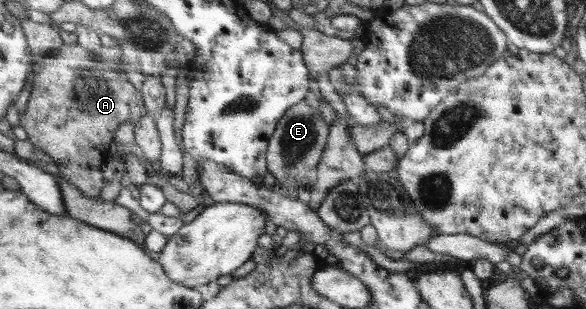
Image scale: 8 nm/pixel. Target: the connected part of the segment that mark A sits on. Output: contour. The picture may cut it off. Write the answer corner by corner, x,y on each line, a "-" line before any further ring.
75,45
58,47
35,62
33,85
25,110
19,115
19,125
27,132
28,140
59,165
58,178
85,192
89,197
99,195
103,187
101,169
89,173
91,167
105,163
107,145
123,121
135,123
145,116
145,102
137,88
127,80
128,64
109,68
96,55

